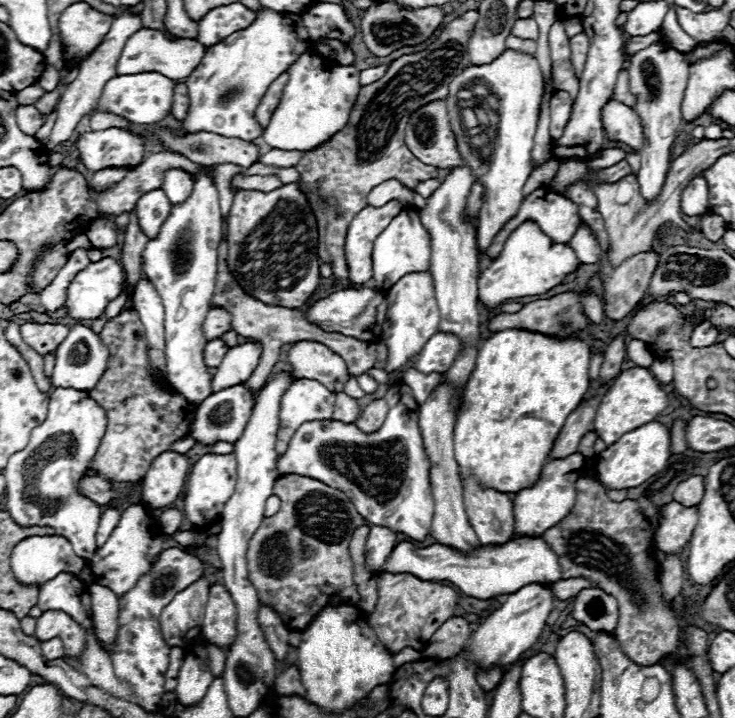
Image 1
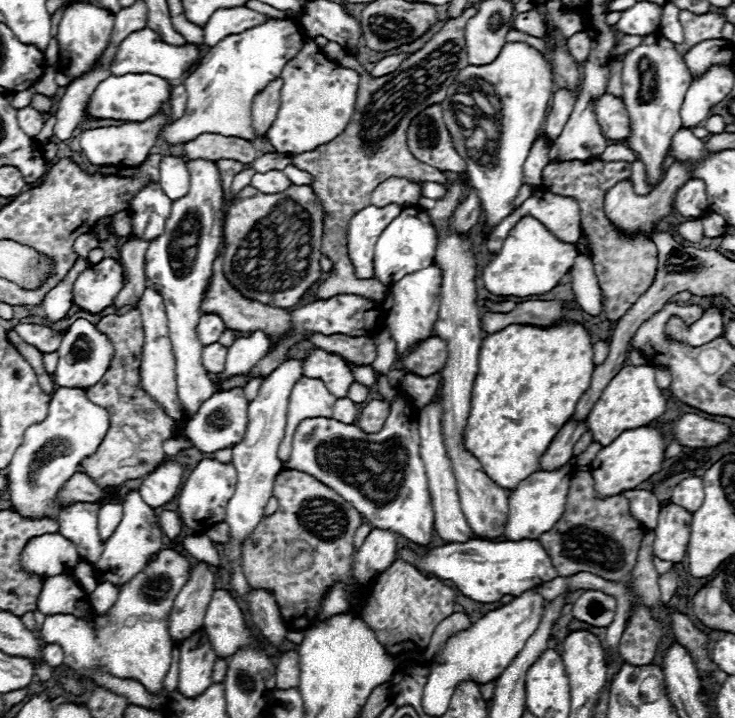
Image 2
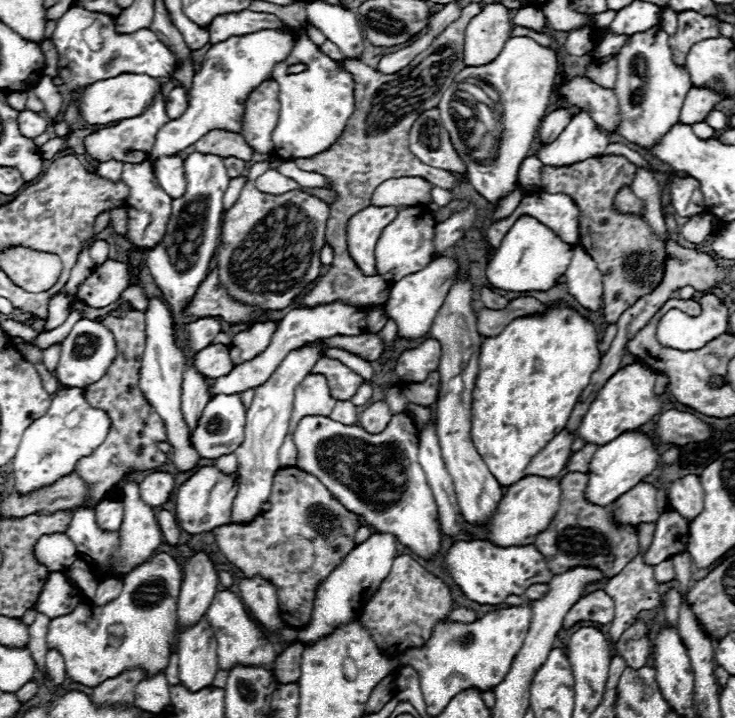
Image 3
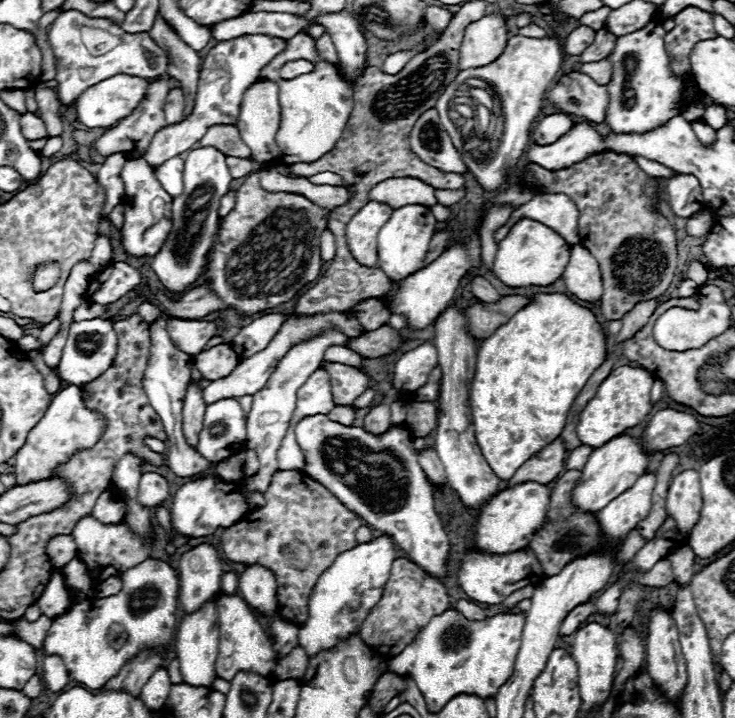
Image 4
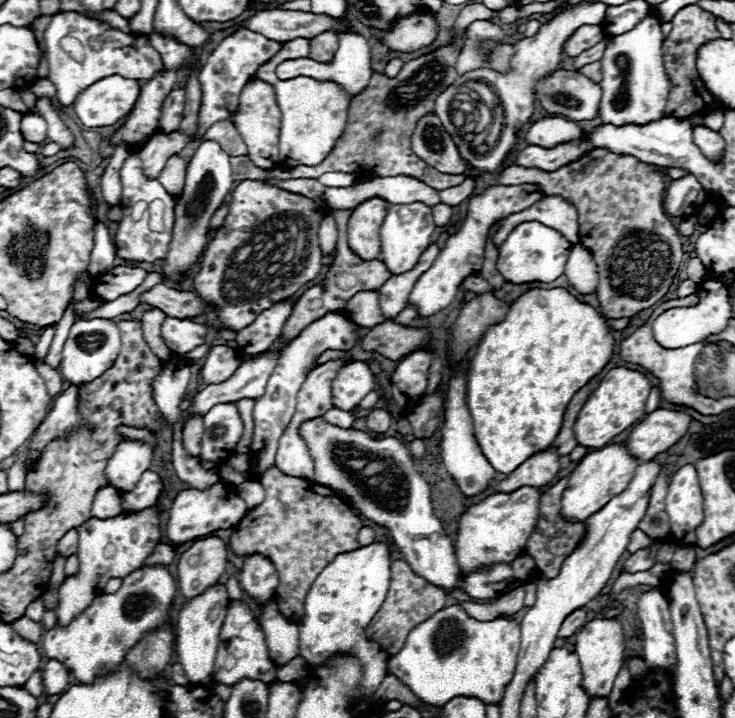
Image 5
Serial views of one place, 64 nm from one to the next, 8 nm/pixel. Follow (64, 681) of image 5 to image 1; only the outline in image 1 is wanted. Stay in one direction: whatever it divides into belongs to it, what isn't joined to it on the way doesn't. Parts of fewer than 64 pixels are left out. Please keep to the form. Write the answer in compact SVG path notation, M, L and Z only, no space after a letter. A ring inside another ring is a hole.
M46 640L46 642L40 642L40 648L42 648L42 656L44 656L46 660L64 658L62 640Z

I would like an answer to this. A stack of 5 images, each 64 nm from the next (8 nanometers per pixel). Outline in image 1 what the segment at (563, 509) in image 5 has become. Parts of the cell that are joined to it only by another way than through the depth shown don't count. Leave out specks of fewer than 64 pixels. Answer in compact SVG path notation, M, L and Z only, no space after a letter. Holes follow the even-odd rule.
M648 422L636 430L620 436L614 444L596 456L596 478L610 490L626 490L646 482L650 476L662 472L670 458L670 432L658 422Z

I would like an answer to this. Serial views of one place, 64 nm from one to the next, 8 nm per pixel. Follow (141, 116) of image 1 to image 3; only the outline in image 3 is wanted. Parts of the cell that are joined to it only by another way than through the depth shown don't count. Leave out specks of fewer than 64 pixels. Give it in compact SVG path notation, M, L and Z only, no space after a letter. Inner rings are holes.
M120 74L114 78L94 82L92 86L88 86L84 90L82 100L78 102L78 106L82 104L80 116L86 124L102 124L102 126L130 118L130 116L138 116L148 108L158 86L160 86L160 82L146 74Z

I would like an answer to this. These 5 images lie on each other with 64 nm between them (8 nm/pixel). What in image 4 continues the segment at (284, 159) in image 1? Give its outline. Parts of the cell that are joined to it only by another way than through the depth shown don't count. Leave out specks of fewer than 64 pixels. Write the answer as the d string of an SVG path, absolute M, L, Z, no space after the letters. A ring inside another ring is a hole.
M254 172L236 190L236 204L218 226L206 270L198 278L198 284L210 282L210 290L216 292L238 318L276 308L320 276L320 234L326 222L326 208L318 208L299 194L268 192L260 187L258 172Z

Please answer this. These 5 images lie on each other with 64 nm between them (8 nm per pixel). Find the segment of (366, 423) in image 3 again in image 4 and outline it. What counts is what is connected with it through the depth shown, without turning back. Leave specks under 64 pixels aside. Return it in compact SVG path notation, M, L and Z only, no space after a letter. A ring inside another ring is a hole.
M380 404L376 408L372 408L366 418L364 418L364 430L372 432L372 434L382 434L390 428L390 408Z

